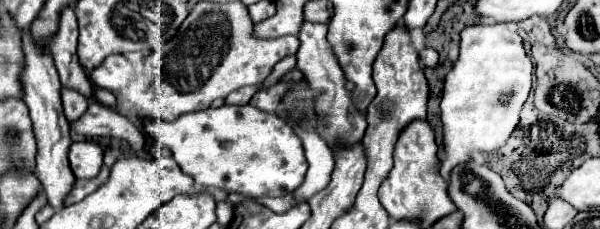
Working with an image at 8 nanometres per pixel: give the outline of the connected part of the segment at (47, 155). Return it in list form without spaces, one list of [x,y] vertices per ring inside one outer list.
[[[24,31],[24,55],[26,55],[26,63],[24,63],[24,71],[22,71],[22,87],[24,87],[24,103],[30,109],[30,117],[32,117],[32,129],[34,129],[34,137],[36,137],[36,175],[42,181],[44,193],[48,203],[54,209],[60,209],[64,205],[64,197],[68,193],[68,189],[72,189],[72,171],[68,165],[68,149],[72,145],[70,139],[70,125],[62,113],[62,101],[60,101],[60,79],[58,79],[58,71],[54,67],[52,57],[40,57],[40,53],[36,53],[36,49],[32,49],[32,37],[28,37],[28,31]]]

